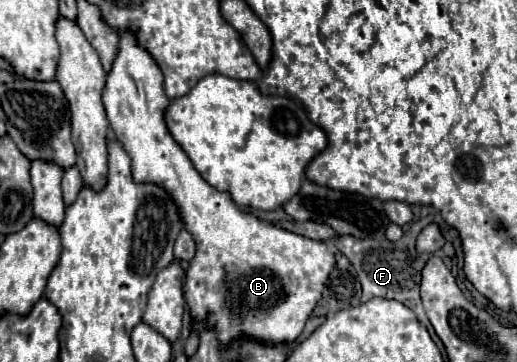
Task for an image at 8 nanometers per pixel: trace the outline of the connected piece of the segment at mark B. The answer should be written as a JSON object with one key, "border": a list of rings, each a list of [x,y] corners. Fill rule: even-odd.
{"border":[[[122,31],[120,35],[116,59],[112,63],[112,69],[106,75],[102,101],[106,107],[114,137],[124,145],[124,149],[132,159],[134,179],[140,183],[158,183],[172,195],[172,199],[180,207],[186,229],[192,233],[198,245],[184,281],[184,297],[190,307],[190,315],[198,319],[196,327],[202,329],[206,323],[214,323],[216,335],[222,345],[230,343],[234,337],[242,333],[266,343],[294,341],[302,333],[310,313],[314,311],[316,303],[320,301],[326,289],[326,281],[336,263],[334,253],[328,251],[324,241],[314,241],[314,239],[290,233],[282,227],[276,227],[248,213],[242,213],[234,205],[228,193],[216,191],[200,177],[200,173],[190,163],[188,155],[182,151],[182,147],[178,147],[170,131],[166,131],[164,115],[166,115],[166,107],[170,105],[170,99],[164,93],[164,75],[158,63],[154,63],[154,57],[148,51],[142,51],[142,47],[138,47],[138,39],[134,39],[134,31]]]}

